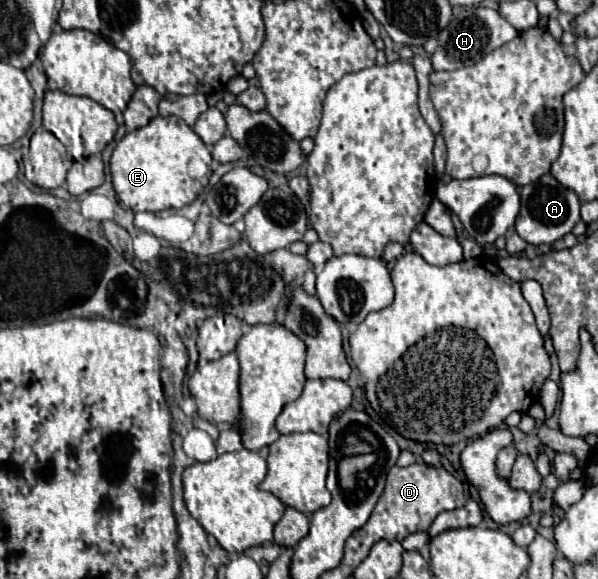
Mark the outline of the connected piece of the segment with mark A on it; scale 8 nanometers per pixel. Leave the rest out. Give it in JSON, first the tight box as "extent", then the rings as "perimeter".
{"extent":[516,174,580,246],"perimeter":[[[544,174],[538,182],[524,186],[520,192],[520,200],[522,200],[522,208],[516,218],[516,232],[528,244],[534,244],[534,246],[554,244],[556,240],[564,238],[580,220],[578,196],[572,190],[564,188],[552,174]]]}

